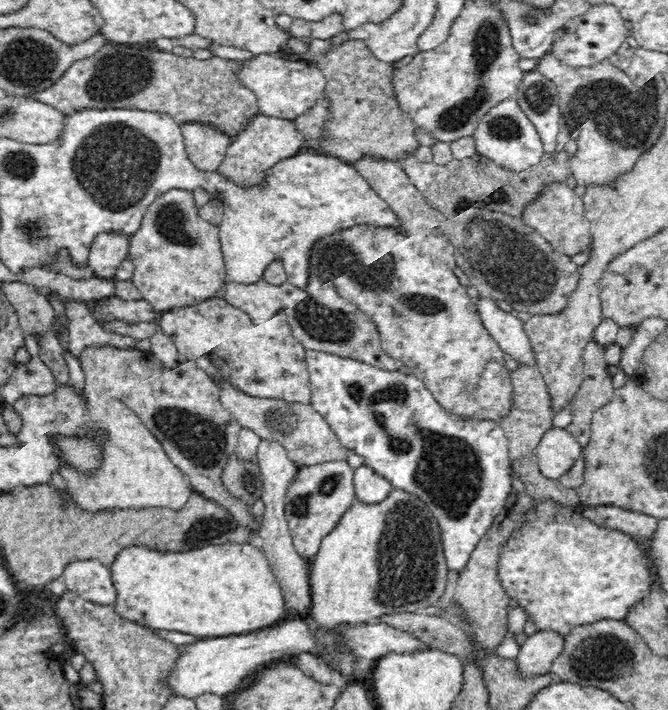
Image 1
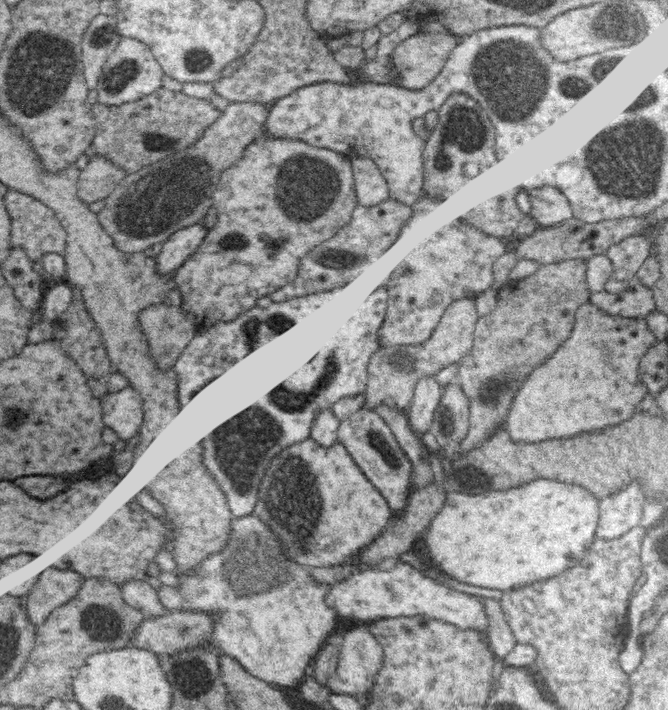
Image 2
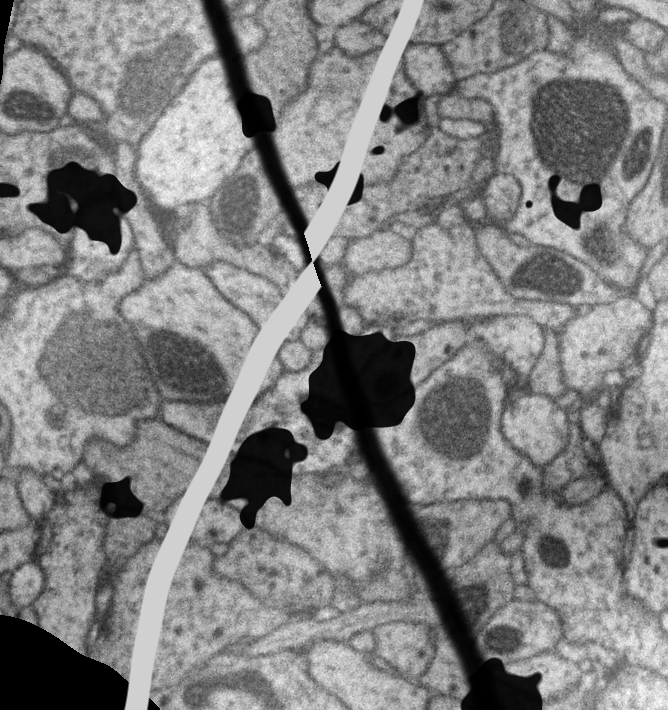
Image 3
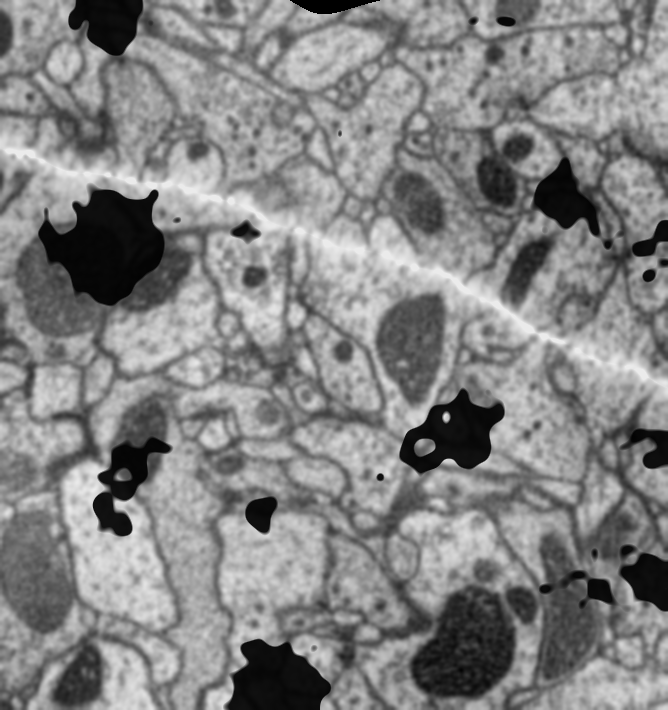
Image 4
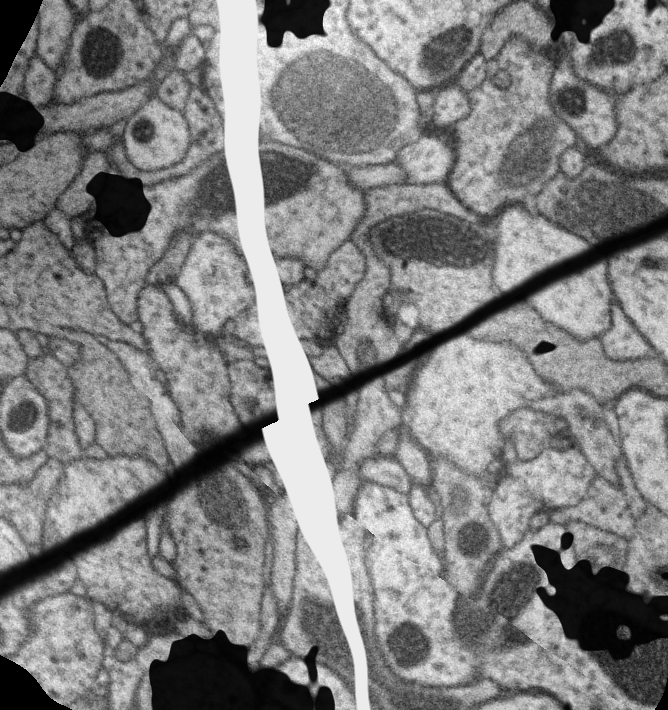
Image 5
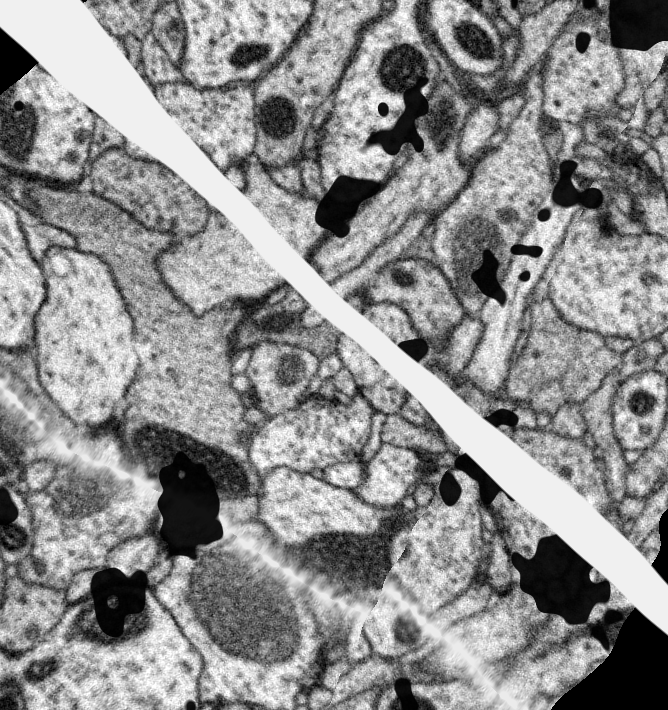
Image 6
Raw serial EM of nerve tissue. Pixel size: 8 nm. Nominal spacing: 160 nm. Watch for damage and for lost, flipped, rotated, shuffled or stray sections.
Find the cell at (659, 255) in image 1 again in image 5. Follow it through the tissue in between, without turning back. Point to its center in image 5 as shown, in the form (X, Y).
(38, 282)

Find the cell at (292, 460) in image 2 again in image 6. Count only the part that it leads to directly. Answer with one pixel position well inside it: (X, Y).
(335, 542)

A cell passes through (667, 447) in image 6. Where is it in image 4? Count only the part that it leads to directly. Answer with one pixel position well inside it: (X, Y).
(587, 161)

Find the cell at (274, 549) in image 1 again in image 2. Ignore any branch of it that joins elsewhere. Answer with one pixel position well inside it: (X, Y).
(420, 411)

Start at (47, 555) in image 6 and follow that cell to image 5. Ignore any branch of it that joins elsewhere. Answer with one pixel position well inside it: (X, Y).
(510, 138)

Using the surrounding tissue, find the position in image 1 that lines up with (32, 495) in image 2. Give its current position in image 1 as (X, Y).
(653, 536)

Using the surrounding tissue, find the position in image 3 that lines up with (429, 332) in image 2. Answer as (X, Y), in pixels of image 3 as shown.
(351, 280)

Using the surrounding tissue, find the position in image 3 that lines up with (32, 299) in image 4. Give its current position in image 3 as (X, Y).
(70, 335)

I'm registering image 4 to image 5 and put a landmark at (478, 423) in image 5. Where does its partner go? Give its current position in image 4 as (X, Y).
(308, 573)

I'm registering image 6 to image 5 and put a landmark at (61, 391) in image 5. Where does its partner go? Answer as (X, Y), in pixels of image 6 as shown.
(613, 411)

